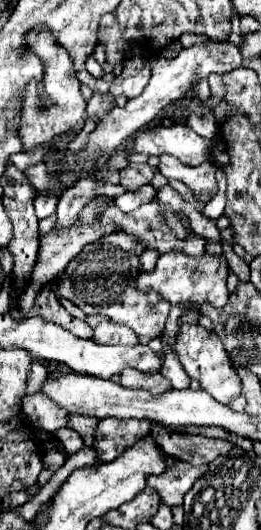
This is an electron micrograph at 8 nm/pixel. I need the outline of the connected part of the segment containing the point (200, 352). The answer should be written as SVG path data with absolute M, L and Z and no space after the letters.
M184 324L184 326L180 326L180 330L176 334L174 348L176 348L176 356L182 364L182 368L186 370L186 374L192 380L198 380L202 390L206 390L212 398L216 398L222 404L230 404L232 398L242 394L242 380L236 374L236 370L232 368L230 356L224 350L222 340L214 332L202 328L200 324Z

